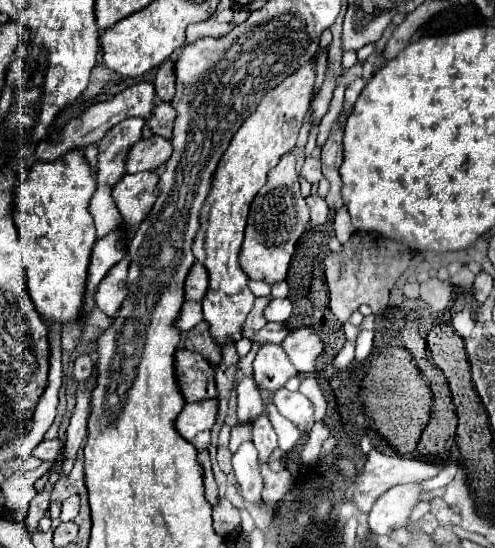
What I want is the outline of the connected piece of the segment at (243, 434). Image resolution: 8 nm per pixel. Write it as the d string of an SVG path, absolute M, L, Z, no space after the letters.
M239 424L232 428L230 437L230 452L236 452L236 448L252 439L252 431L250 424Z

